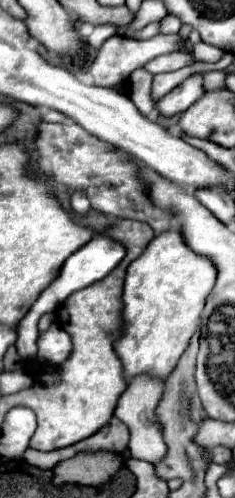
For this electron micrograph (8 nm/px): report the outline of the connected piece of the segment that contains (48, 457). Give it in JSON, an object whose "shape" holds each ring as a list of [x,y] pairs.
{"shape":[[[85,440],[69,446],[69,448],[63,448],[63,450],[55,450],[55,452],[39,452],[39,450],[27,450],[25,452],[25,460],[31,464],[31,466],[37,466],[37,468],[53,468],[55,464],[59,464],[61,460],[67,460],[67,458],[73,458],[77,452],[81,452],[85,448]]]}

